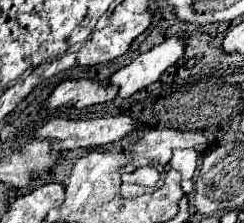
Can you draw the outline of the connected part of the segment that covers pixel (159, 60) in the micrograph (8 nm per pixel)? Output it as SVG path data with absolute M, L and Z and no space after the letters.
M172 36L164 40L160 46L154 46L152 50L140 54L134 58L128 66L116 70L106 84L118 88L118 98L128 98L140 88L146 88L148 84L156 82L160 74L176 64L184 54L184 38Z

